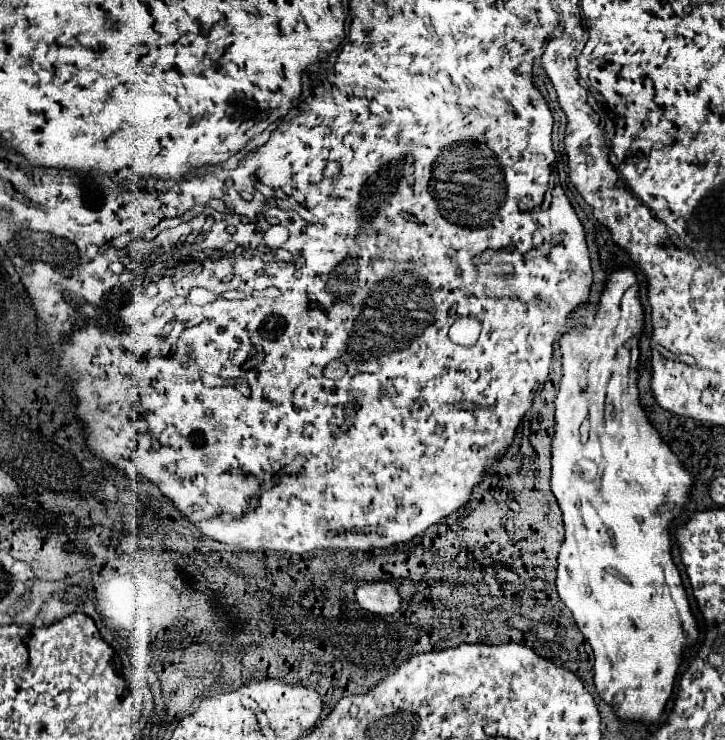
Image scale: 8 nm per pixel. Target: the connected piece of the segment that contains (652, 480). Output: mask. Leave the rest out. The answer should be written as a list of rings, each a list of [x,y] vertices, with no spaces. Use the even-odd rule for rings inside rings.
[[[618,270],[612,272],[608,278],[608,284],[602,292],[602,300],[598,304],[598,312],[596,316],[586,322],[586,326],[578,326],[570,332],[566,332],[560,340],[562,352],[566,358],[562,358],[562,380],[560,380],[560,388],[554,400],[554,438],[552,438],[552,480],[550,480],[550,488],[552,494],[558,500],[558,506],[562,510],[564,516],[564,542],[560,546],[560,554],[558,554],[558,568],[556,568],[556,588],[558,588],[558,596],[560,600],[570,608],[570,612],[574,614],[574,620],[578,624],[578,628],[582,630],[584,638],[592,644],[594,650],[594,684],[596,690],[600,694],[600,698],[608,704],[612,704],[612,708],[616,710],[616,714],[624,720],[642,720],[644,724],[652,724],[656,722],[662,714],[664,714],[664,706],[668,702],[668,698],[672,696],[672,684],[676,680],[678,674],[678,666],[682,662],[682,652],[686,646],[692,646],[698,640],[698,624],[696,618],[692,616],[688,598],[686,598],[686,590],[682,586],[678,568],[672,562],[672,554],[670,554],[670,522],[678,516],[680,510],[676,508],[684,508],[684,504],[688,502],[688,494],[690,488],[694,484],[692,476],[682,468],[680,460],[674,456],[674,452],[664,444],[664,440],[660,438],[658,430],[650,424],[650,420],[646,418],[644,410],[640,408],[640,400],[638,400],[638,388],[636,388],[636,378],[638,378],[638,340],[640,340],[640,332],[644,326],[644,314],[642,314],[642,306],[638,300],[638,282],[636,282],[636,274],[632,270]],[[608,530],[614,532],[616,544],[612,544]]]

